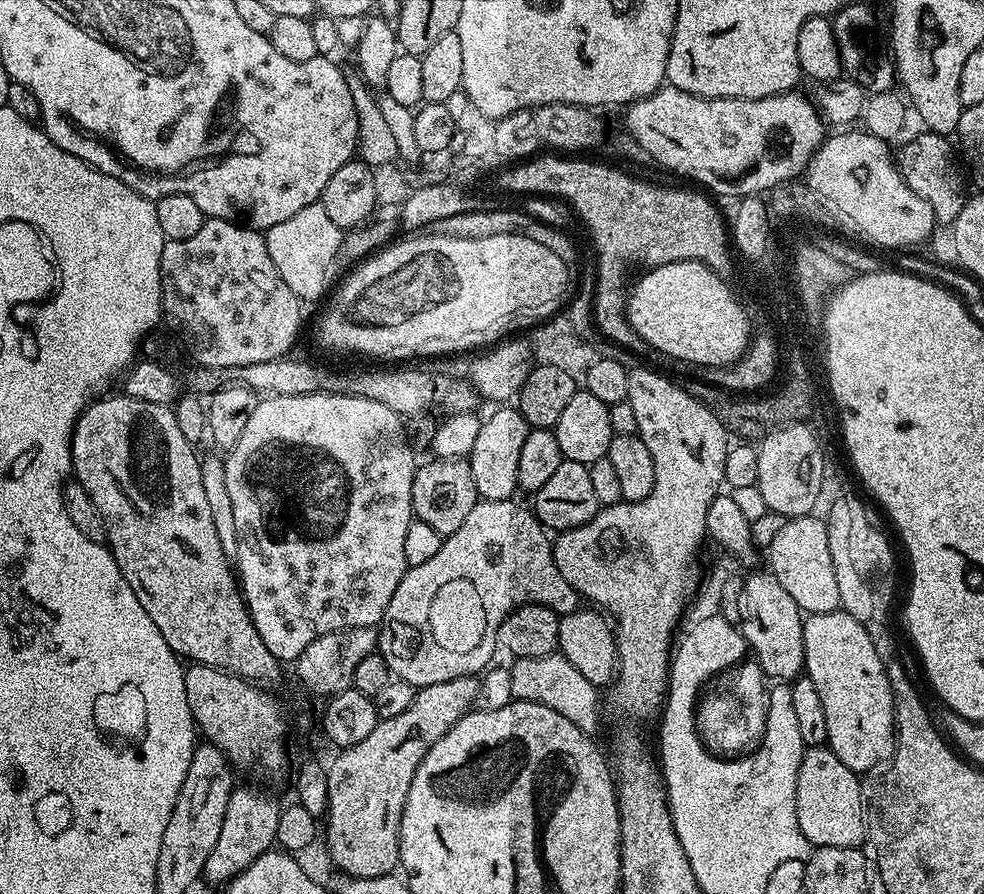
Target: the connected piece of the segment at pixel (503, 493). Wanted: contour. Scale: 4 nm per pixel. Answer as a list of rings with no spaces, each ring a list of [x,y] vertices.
[[[496,406],[492,413],[481,419],[474,450],[470,450],[467,462],[470,474],[474,474],[474,486],[481,500],[511,500],[518,492],[518,457],[522,446],[526,446],[529,426],[526,418],[516,406]]]

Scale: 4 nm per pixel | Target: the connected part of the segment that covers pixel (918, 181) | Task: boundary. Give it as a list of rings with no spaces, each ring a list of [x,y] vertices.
[[[925,131],[922,135],[918,136],[910,143],[901,145],[899,149],[896,161],[897,167],[900,170],[900,174],[910,186],[912,190],[920,197],[922,197],[931,208],[935,211],[935,216],[937,223],[942,226],[950,226],[953,221],[956,220],[958,214],[961,212],[961,208],[964,205],[965,200],[968,198],[968,193],[964,188],[964,180],[966,184],[966,178],[964,178],[960,172],[958,166],[958,154],[955,147],[947,141],[949,140],[945,135],[941,133],[934,133],[930,131]]]

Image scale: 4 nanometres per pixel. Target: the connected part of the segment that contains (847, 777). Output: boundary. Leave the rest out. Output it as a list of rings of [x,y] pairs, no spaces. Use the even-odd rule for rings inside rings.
[[[808,746],[804,749],[802,766],[798,766],[796,813],[798,826],[806,834],[809,845],[816,848],[846,846],[860,848],[865,843],[868,826],[866,805],[860,792],[861,777],[838,758],[827,746]]]

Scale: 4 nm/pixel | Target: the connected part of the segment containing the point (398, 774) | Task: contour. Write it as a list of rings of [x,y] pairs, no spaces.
[[[463,676],[462,678],[450,678],[450,682],[438,682],[434,686],[426,686],[417,691],[414,702],[410,702],[409,708],[402,714],[397,714],[395,718],[386,718],[385,720],[377,720],[374,730],[370,730],[370,735],[362,738],[362,742],[354,742],[354,746],[339,749],[332,760],[332,765],[327,765],[328,774],[328,815],[326,823],[328,823],[328,856],[332,859],[333,869],[339,870],[345,876],[357,876],[358,878],[378,878],[379,876],[390,876],[397,871],[400,863],[400,818],[404,803],[406,802],[406,794],[410,790],[410,782],[414,778],[414,770],[418,768],[422,762],[424,755],[430,750],[430,746],[434,746],[434,742],[438,742],[438,738],[442,738],[442,734],[446,734],[450,730],[450,726],[454,726],[454,722],[458,722],[473,707],[476,699],[476,685],[478,683],[476,676]]]

